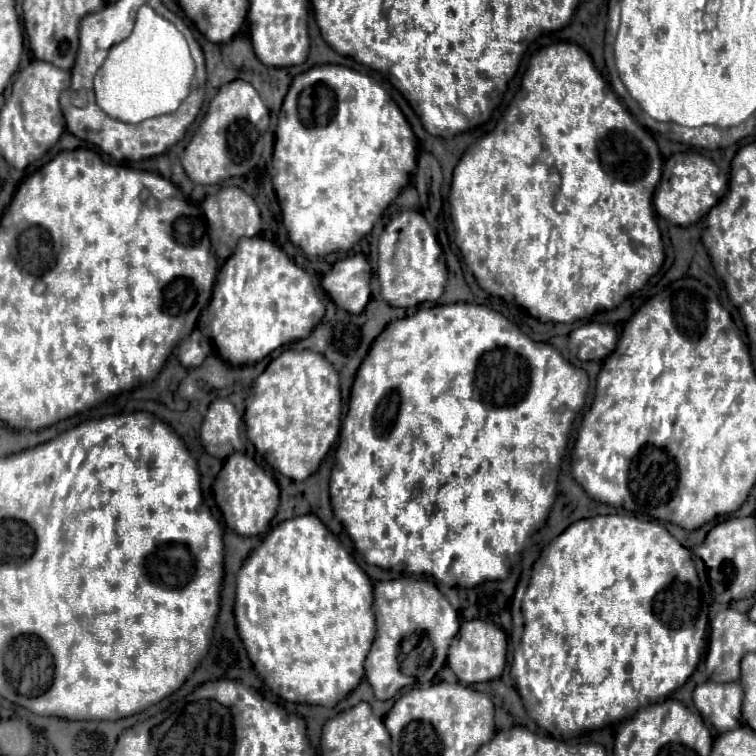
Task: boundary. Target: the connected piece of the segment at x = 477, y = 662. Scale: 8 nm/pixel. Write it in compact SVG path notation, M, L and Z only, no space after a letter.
M464 621L460 627L460 633L452 639L450 651L448 651L448 665L456 673L456 677L466 683L482 683L490 679L498 679L506 665L506 635L500 627L488 621Z

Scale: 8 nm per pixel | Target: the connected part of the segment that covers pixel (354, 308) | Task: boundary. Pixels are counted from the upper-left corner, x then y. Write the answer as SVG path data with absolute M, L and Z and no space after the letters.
M354 253L324 275L322 287L328 291L336 307L348 313L362 313L370 299L370 265L362 253Z

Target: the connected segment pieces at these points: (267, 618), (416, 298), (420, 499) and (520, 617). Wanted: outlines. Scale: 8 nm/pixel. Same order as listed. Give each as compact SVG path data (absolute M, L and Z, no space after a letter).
M294 517L270 531L238 571L234 619L248 659L272 693L292 703L334 707L364 677L364 659L376 635L372 581L318 517Z
M402 211L395 215L390 220L389 227L387 225L380 236L378 253L377 277L380 287L382 287L382 297L392 307L414 307L414 305L420 305L422 301L438 301L442 297L448 276L446 263L444 263L444 253L442 253L430 225L426 223L426 219L421 212Z
M476 303L436 304L419 308L414 315L390 323L372 343L370 353L362 361L350 395L350 407L340 429L335 451L329 494L332 511L352 537L356 549L368 565L410 575L432 575L448 587L476 587L484 581L500 581L510 573L510 561L524 549L528 537L547 521L550 507L556 499L556 483L560 461L566 451L568 433L574 417L584 407L588 391L588 375L567 361L552 345L536 343L510 323L502 313Z
M631 514L598 515L576 521L550 545L546 545L538 561L521 576L517 584L511 603L511 616L512 629L508 636L507 661L511 675L516 681L516 689L529 716L554 739L562 741L569 741L583 732L626 719L636 709L664 699L672 691L682 687L700 661L700 651L706 645L708 629L708 613L704 611L700 599L700 583L690 551L684 549L660 522L643 521Z

